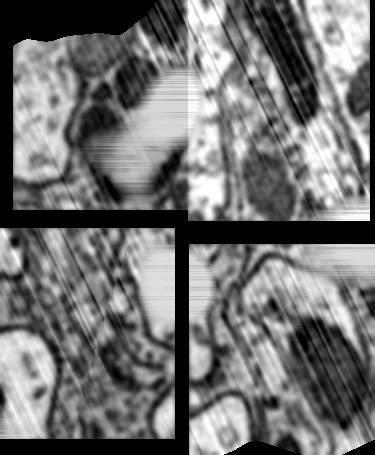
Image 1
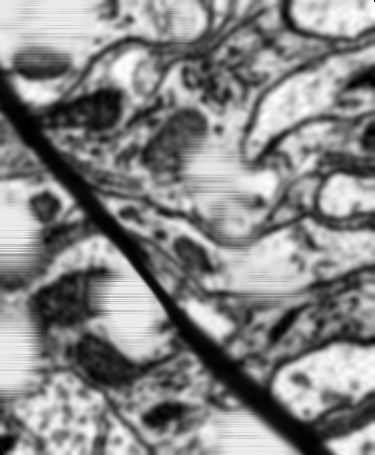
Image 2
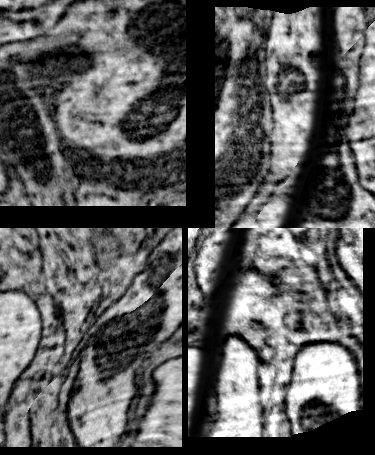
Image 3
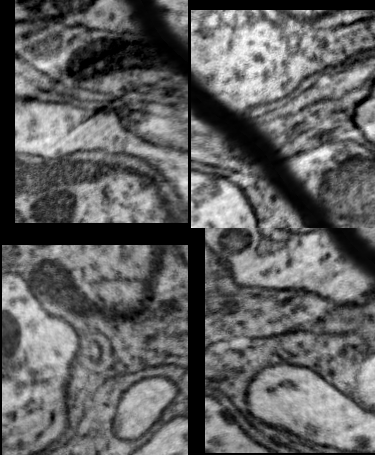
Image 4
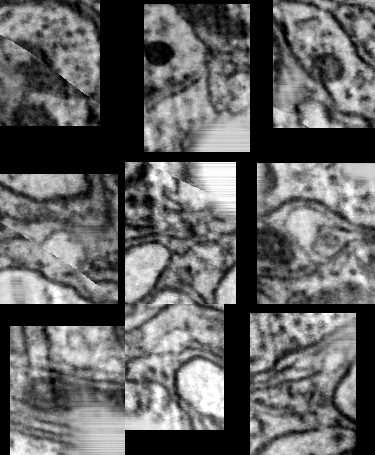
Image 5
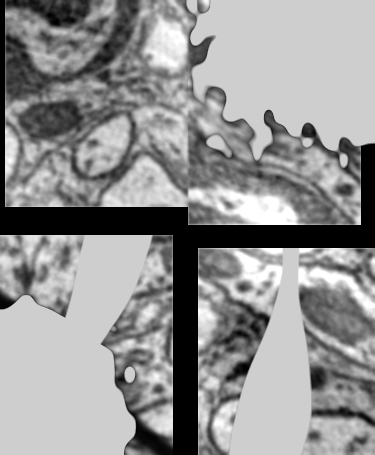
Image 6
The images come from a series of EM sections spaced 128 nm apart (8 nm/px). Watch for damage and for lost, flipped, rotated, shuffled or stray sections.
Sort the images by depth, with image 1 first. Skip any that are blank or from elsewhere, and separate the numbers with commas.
1, 4, 5, 2, 6, 3

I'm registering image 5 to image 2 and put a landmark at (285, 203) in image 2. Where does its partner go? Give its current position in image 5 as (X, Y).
(141, 366)

